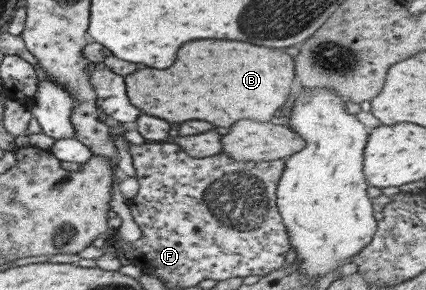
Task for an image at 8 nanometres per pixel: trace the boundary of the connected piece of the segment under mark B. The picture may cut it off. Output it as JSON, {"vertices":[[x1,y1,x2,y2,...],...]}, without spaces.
{"vertices":[[196,40,190,44,182,44,176,54,176,60,166,70,142,68,134,74,124,77,125,94,130,104,142,110,148,116,162,118,170,124,186,122,186,120,204,120,212,126,230,126,240,118,252,120,270,120,272,114,286,102,290,94,290,84,294,78,292,58,274,48,260,48,246,42,232,40]]}

